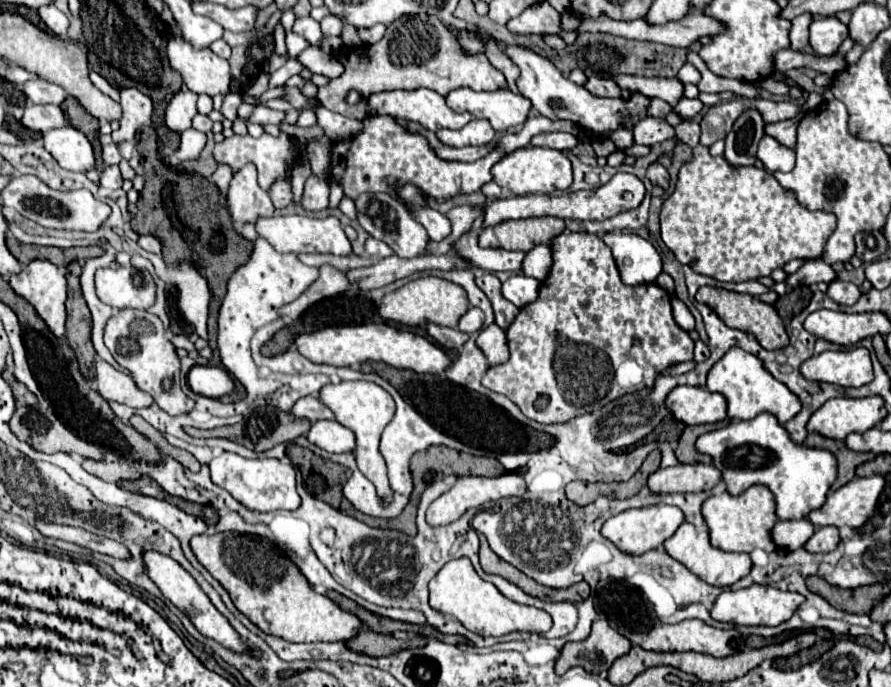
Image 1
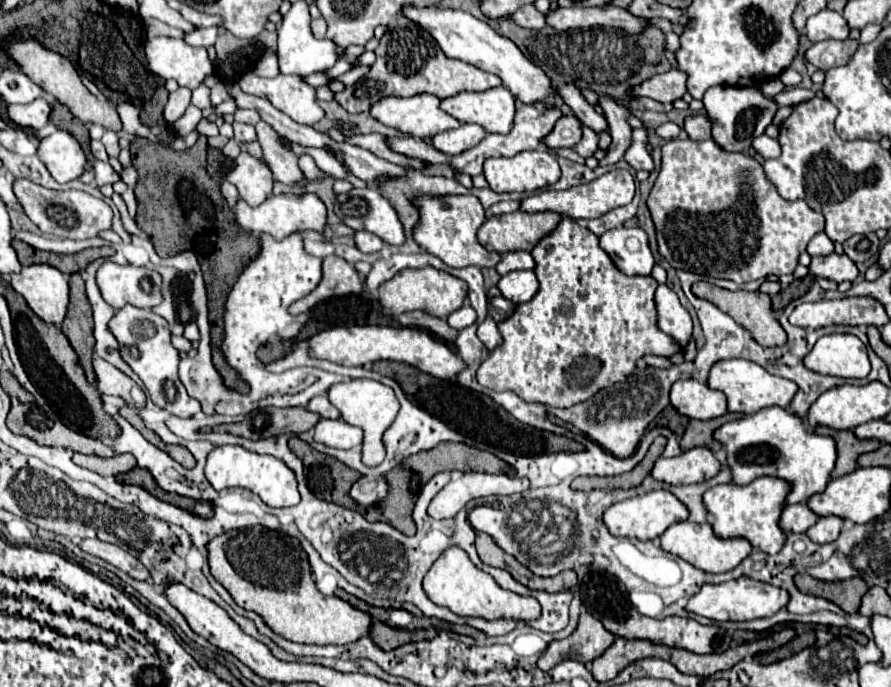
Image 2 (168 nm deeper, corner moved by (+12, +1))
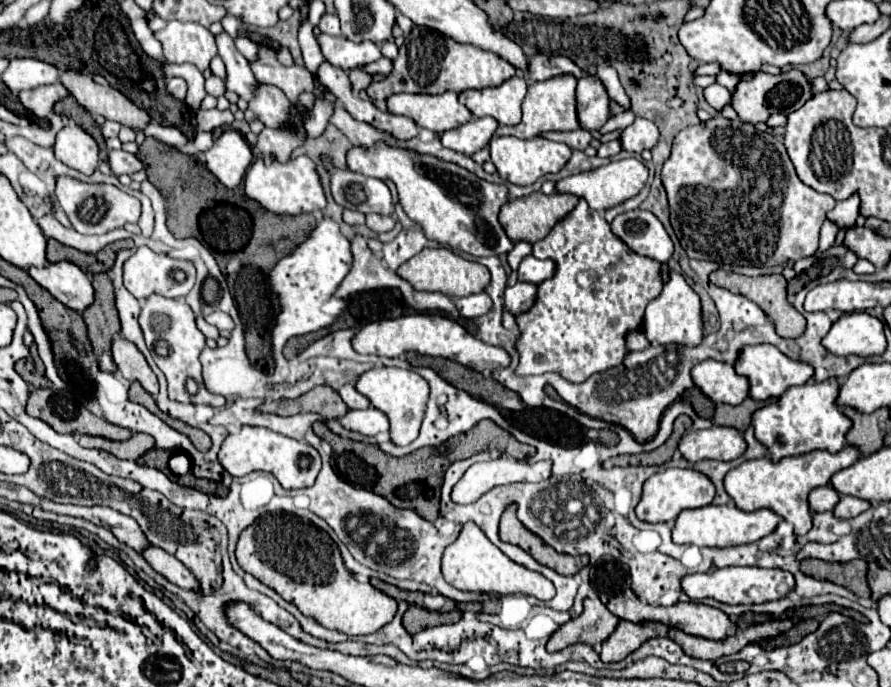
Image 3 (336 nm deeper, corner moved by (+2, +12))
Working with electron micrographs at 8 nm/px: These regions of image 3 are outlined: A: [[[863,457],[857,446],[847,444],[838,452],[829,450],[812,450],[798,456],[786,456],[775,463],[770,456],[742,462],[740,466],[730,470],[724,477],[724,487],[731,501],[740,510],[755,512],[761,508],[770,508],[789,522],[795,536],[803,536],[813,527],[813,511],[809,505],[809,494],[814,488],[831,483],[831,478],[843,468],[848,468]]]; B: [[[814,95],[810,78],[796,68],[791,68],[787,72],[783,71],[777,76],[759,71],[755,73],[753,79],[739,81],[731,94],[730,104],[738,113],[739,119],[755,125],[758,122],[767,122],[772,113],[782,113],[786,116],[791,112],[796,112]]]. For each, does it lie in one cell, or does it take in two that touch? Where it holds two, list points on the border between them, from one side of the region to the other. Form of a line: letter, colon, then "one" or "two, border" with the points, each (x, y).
A: one
B: one

